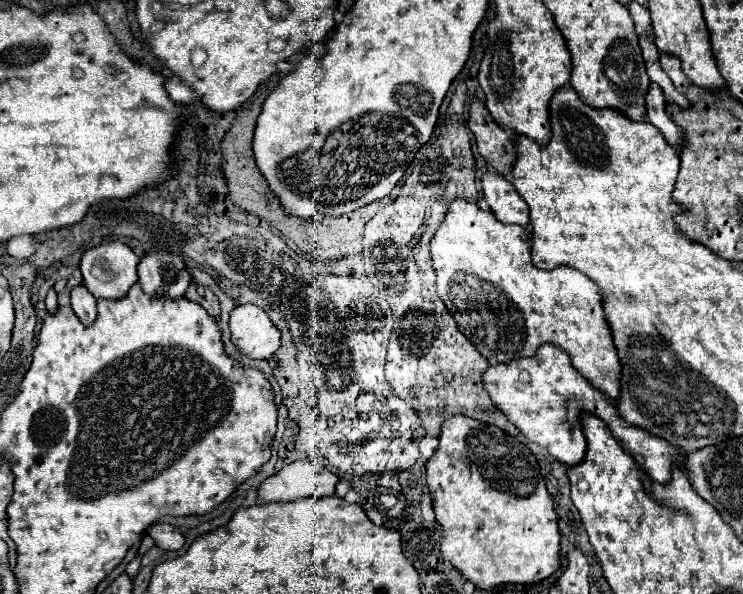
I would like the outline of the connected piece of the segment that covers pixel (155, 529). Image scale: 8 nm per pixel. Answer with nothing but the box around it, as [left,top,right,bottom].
[148,523,184,551]

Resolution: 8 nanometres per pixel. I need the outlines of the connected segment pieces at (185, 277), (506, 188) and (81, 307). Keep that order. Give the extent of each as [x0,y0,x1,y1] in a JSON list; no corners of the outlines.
[[138,253,190,299],[482,171,528,225],[72,285,96,327]]

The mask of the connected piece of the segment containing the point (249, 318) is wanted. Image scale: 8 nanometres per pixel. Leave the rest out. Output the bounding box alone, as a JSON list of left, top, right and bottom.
[230,305,280,359]

